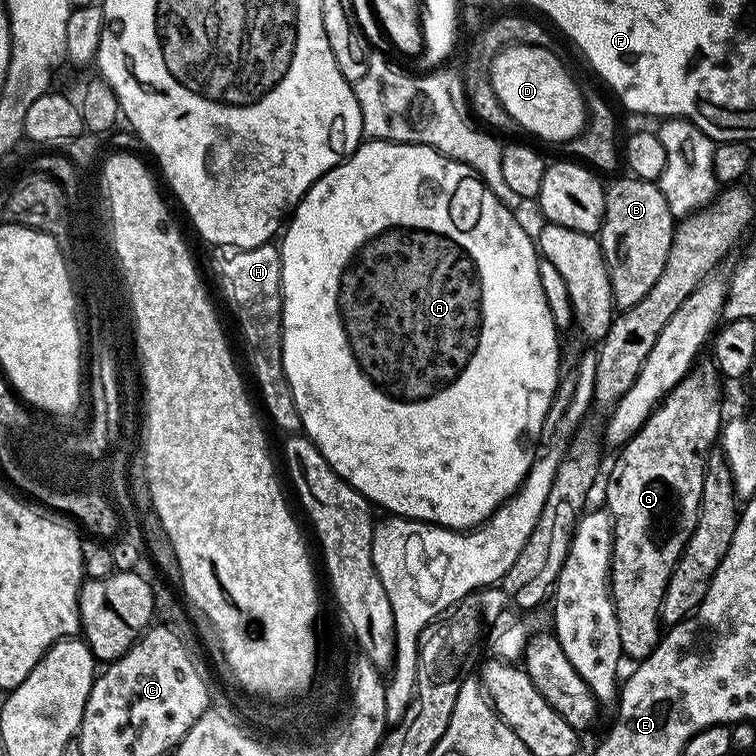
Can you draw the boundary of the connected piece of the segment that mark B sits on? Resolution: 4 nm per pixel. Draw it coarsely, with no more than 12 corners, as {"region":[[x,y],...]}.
{"region":[[659,183],[607,185],[612,302],[642,302],[677,226]]}

